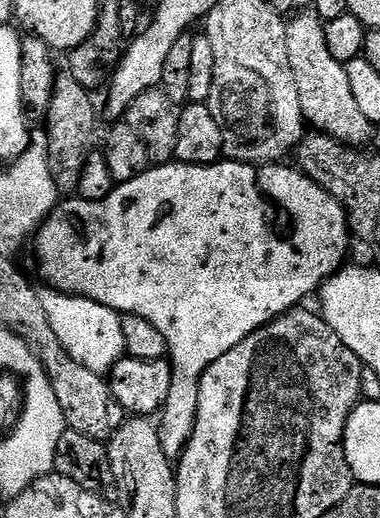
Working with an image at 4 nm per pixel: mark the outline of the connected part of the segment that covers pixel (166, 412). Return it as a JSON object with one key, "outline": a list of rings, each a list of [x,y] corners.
{"outline":[[[223,159],[216,164],[196,166],[195,164],[179,164],[167,162],[147,168],[144,174],[132,178],[128,182],[118,184],[112,194],[103,200],[83,200],[70,198],[50,213],[50,217],[36,233],[38,240],[38,272],[47,280],[51,289],[65,292],[69,296],[79,296],[90,299],[100,306],[110,307],[111,310],[127,316],[144,318],[166,339],[168,359],[174,369],[172,390],[168,392],[168,402],[162,408],[160,419],[162,424],[157,425],[160,434],[160,446],[164,446],[164,454],[174,462],[182,455],[192,438],[192,430],[196,426],[196,410],[200,402],[198,381],[228,350],[240,346],[253,332],[260,330],[265,324],[270,324],[278,316],[285,315],[303,303],[305,296],[319,291],[322,285],[347,263],[346,251],[352,241],[352,229],[348,223],[346,212],[336,202],[336,198],[329,196],[316,182],[312,182],[297,167],[285,168],[282,162],[273,164],[242,164],[239,160]]]}

